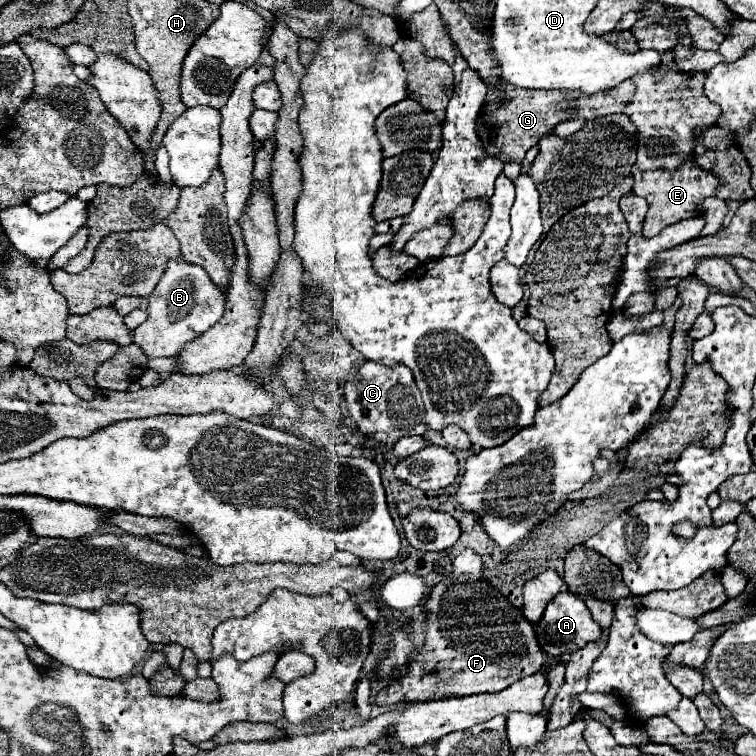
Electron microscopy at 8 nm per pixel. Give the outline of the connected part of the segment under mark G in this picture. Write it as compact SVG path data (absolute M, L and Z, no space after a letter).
M625 80L617 88L611 88L609 92L597 92L593 96L585 96L583 92L577 90L525 90L525 88L515 88L507 98L501 100L495 110L483 108L479 118L477 118L477 134L483 144L483 150L501 160L501 162L523 162L525 152L531 146L537 146L543 136L555 130L557 124L581 116L583 120L597 120L599 116L615 114L621 112L627 100L633 96L635 86L633 82Z

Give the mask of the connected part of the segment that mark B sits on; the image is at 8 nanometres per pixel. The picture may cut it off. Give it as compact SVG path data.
M169 260L161 282L151 292L149 316L133 330L133 342L149 356L177 356L187 342L207 332L225 314L225 292L209 280L209 274L185 260Z

